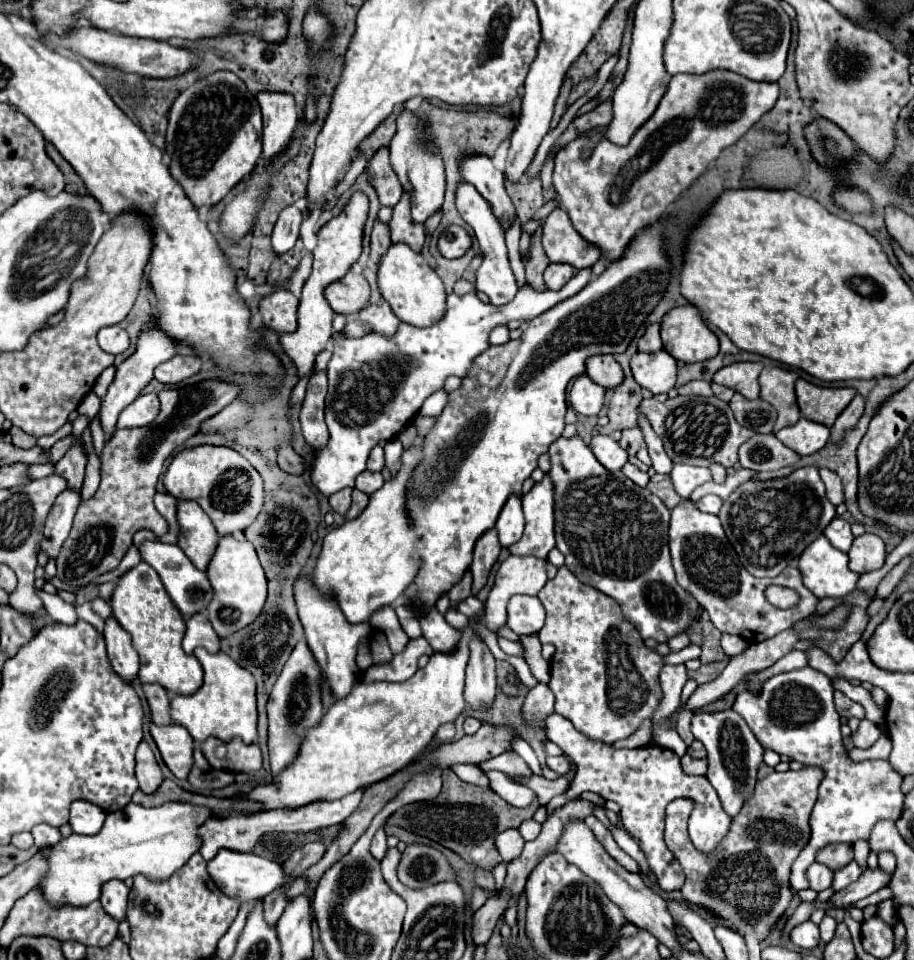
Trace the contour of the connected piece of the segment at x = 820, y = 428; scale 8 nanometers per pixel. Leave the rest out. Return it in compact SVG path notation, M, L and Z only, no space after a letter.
M799 418L797 424L787 426L775 434L785 446L795 450L801 456L815 454L829 442L829 428L817 422L809 422L805 418Z

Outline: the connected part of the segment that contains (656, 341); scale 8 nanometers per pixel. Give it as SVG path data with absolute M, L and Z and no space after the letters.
M649 324L647 332L639 340L639 352L659 352L663 350L663 342L659 336L659 324Z

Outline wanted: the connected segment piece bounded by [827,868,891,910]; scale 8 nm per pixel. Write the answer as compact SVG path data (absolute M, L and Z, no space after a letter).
M877 868L877 870L867 870L867 872L863 872L863 874L859 876L859 880L855 880L855 882L853 882L851 886L847 886L845 890L835 892L835 894L827 900L829 910L845 908L845 906L849 906L849 904L853 904L853 902L857 902L857 900L861 900L861 898L877 892L879 888L887 886L889 878L891 878L891 876L885 874L885 872L881 872L879 868Z

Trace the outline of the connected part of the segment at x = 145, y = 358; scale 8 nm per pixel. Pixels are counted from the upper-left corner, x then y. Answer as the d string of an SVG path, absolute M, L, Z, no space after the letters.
M155 314L149 316L149 322L143 326L143 330L139 332L137 336L137 348L135 352L123 362L117 366L117 374L115 374L115 380L113 384L109 386L107 390L107 396L103 398L101 402L101 424L103 424L103 430L105 430L105 438L109 438L115 430L115 422L119 418L119 414L141 394L141 390L153 380L153 370L155 366L159 366L161 362L167 362L171 360L175 354L177 354L177 348L181 342L177 342L173 336L169 336L167 332L159 330L159 324L155 324Z

